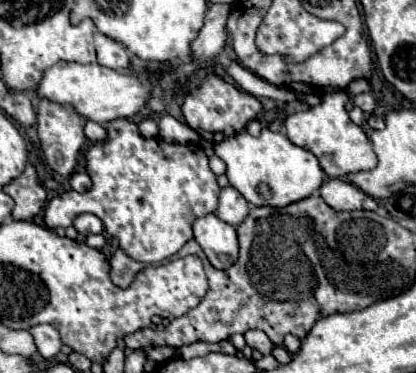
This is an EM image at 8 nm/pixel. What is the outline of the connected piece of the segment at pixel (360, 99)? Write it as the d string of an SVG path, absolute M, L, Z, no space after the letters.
M344 90L350 98L350 102L354 102L354 106L362 108L364 112L372 112L374 110L374 98L368 94L368 92L362 92L362 94L356 94L356 96L350 96L348 90Z

